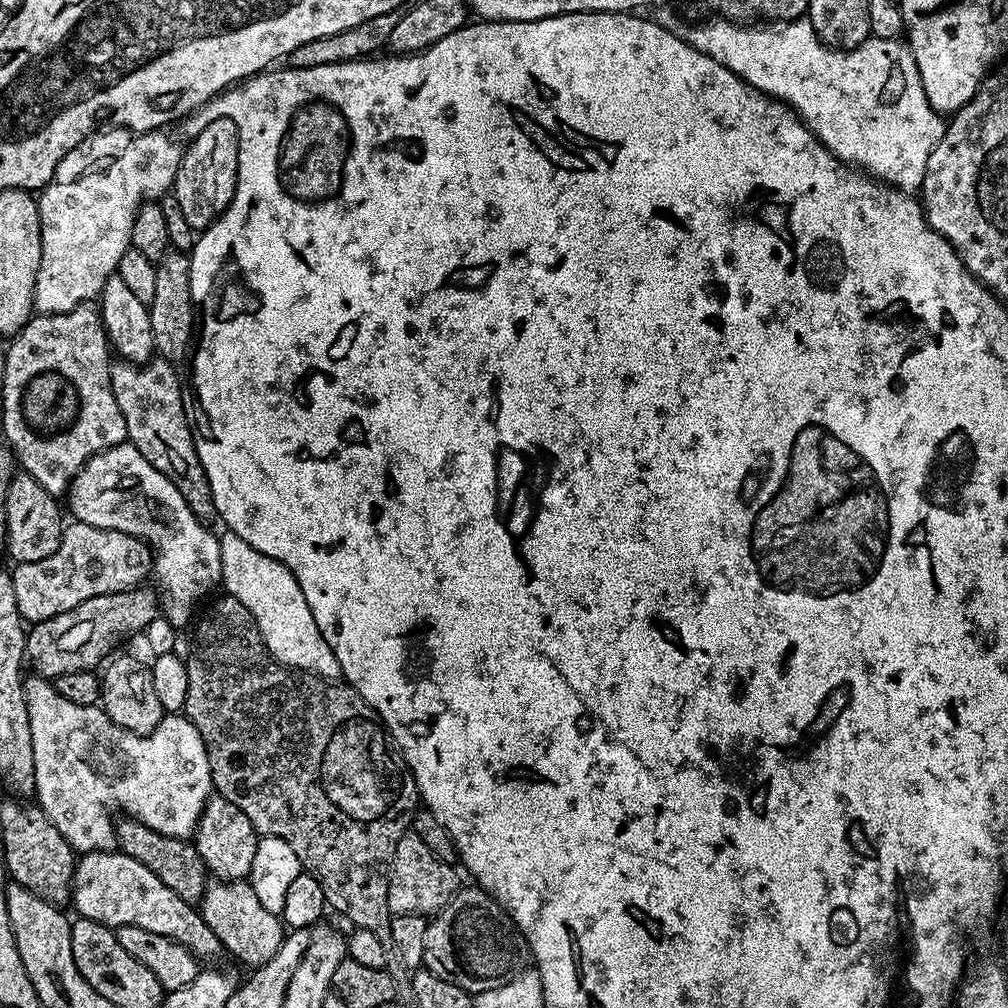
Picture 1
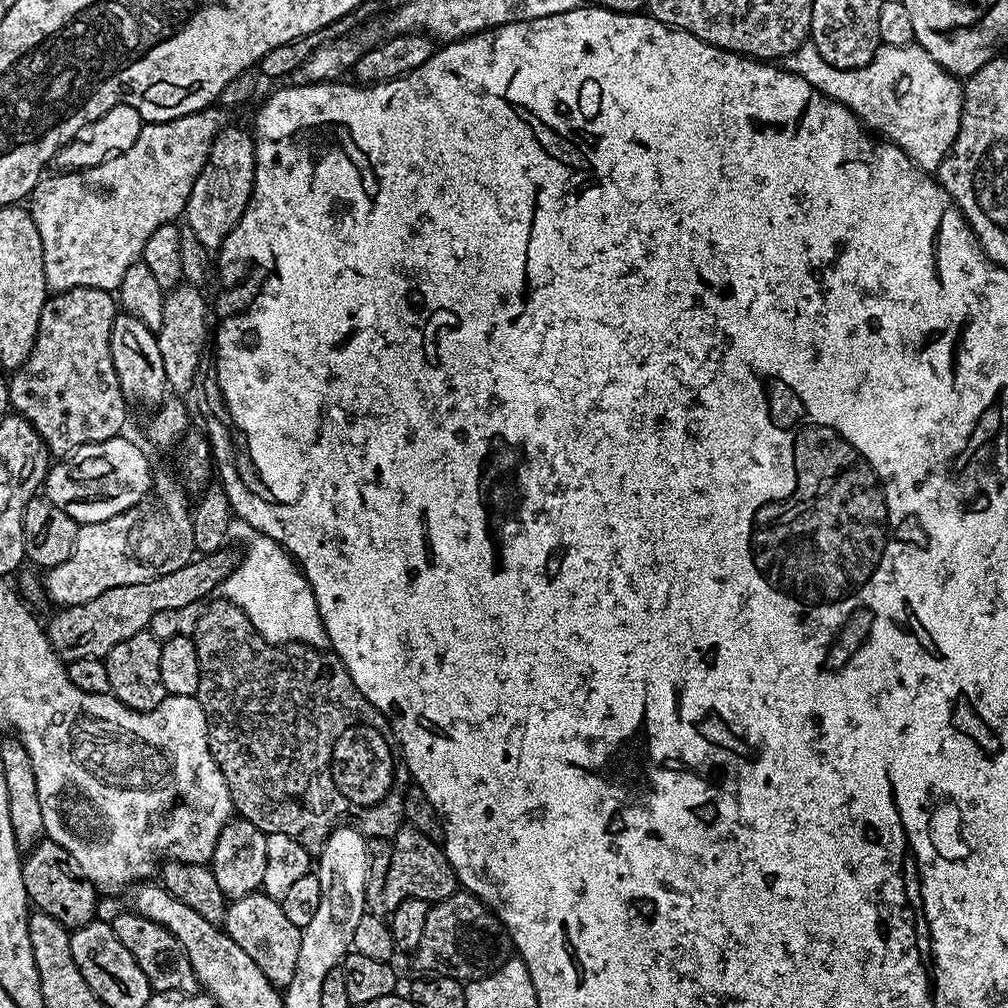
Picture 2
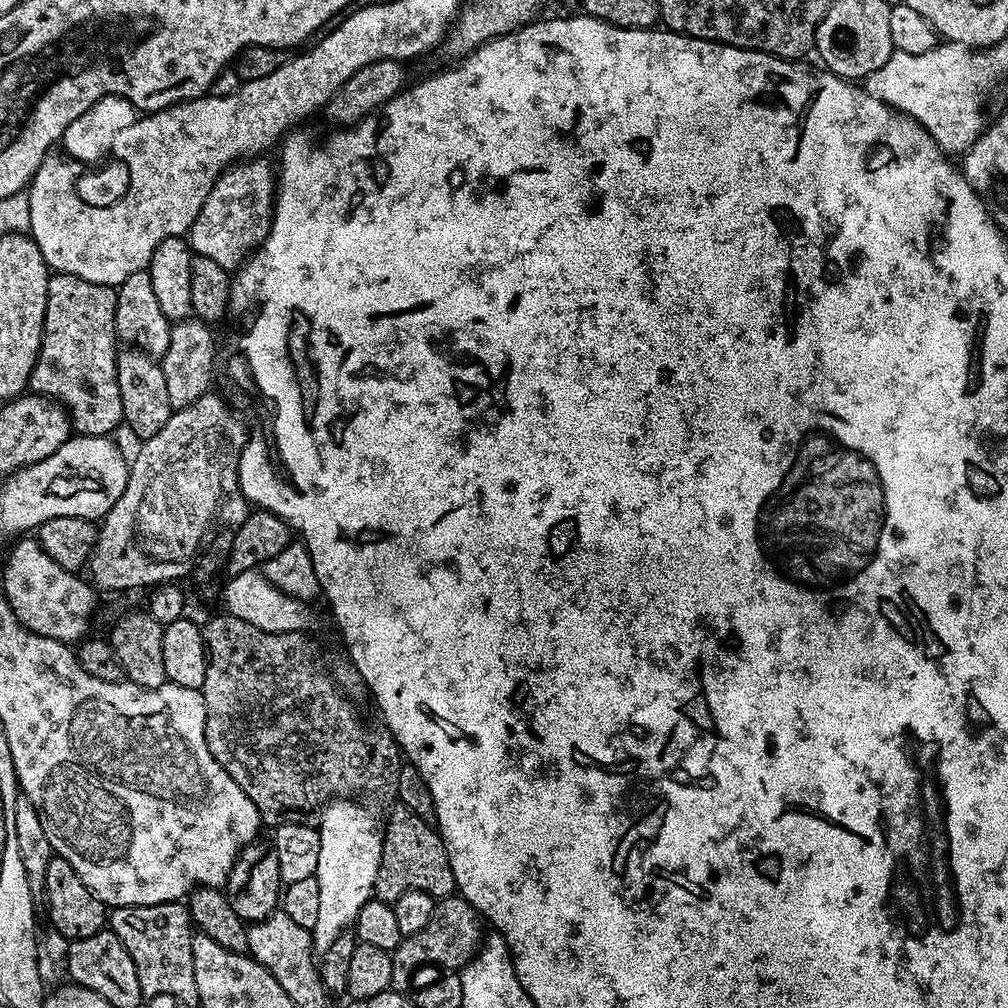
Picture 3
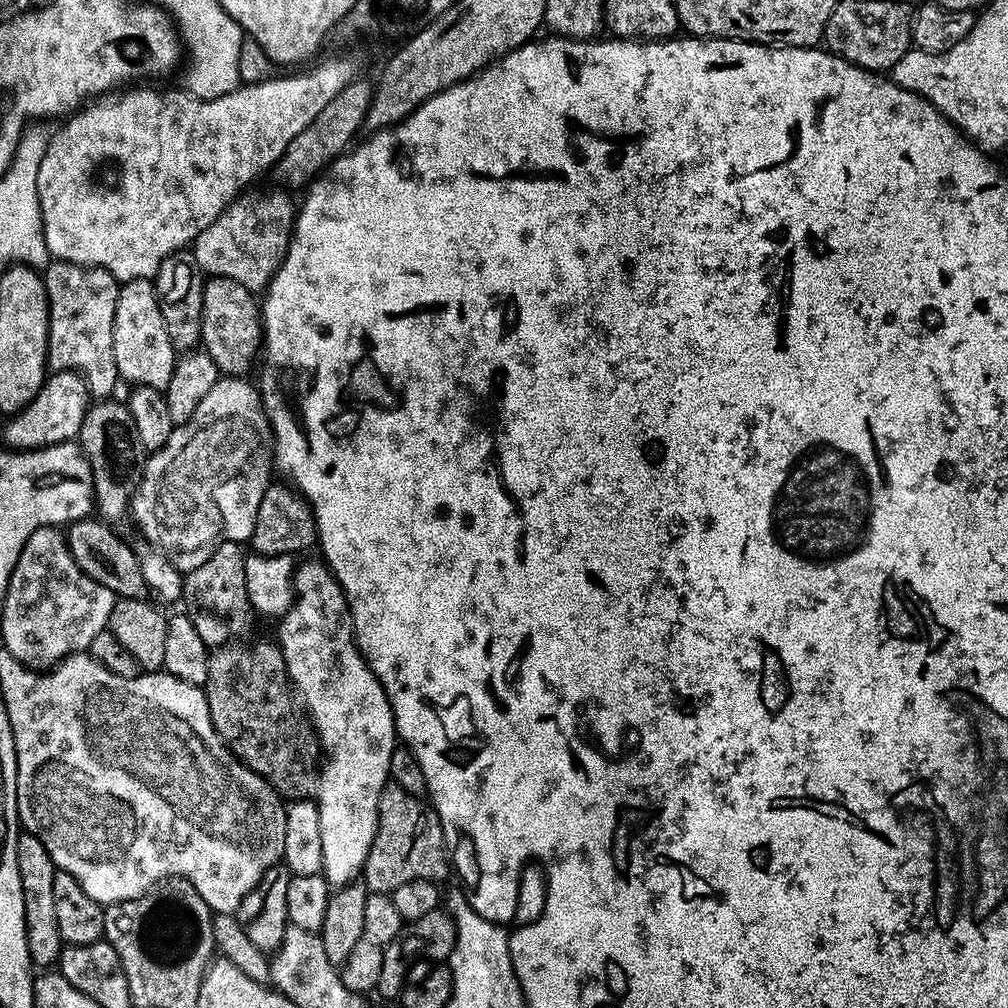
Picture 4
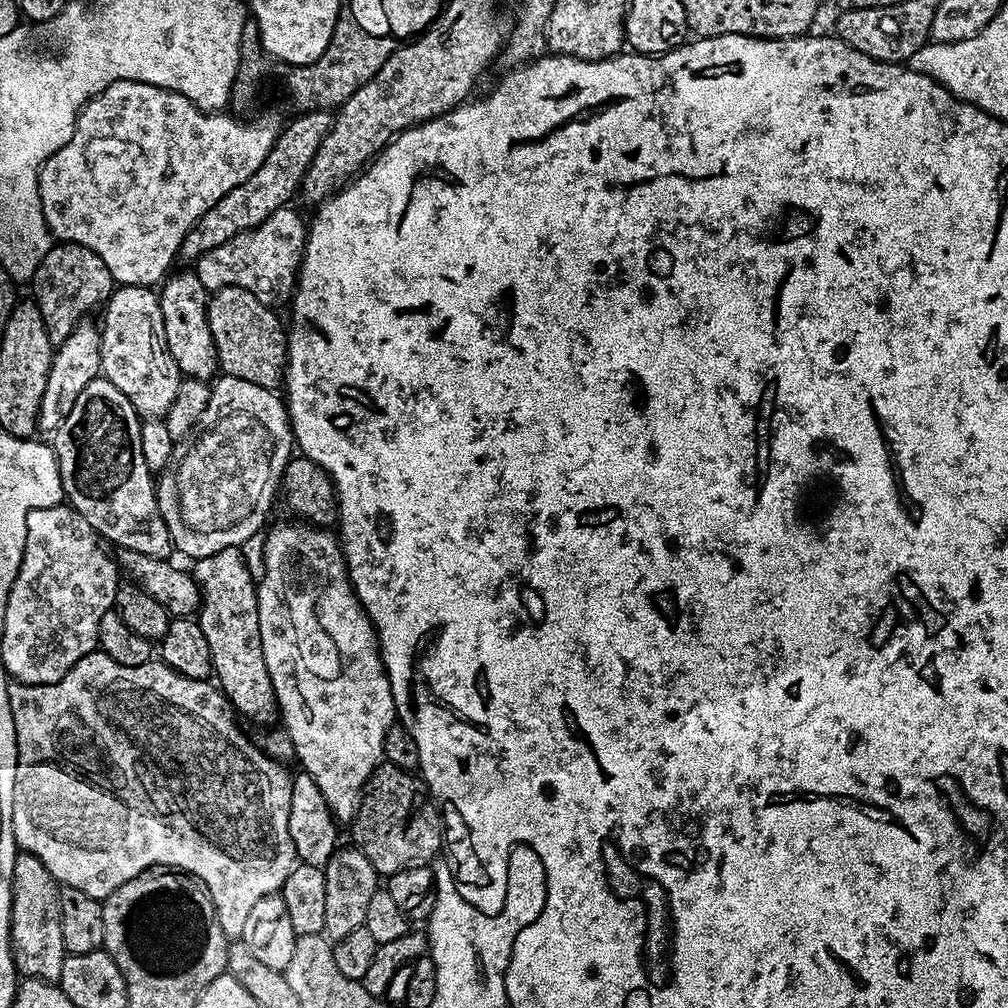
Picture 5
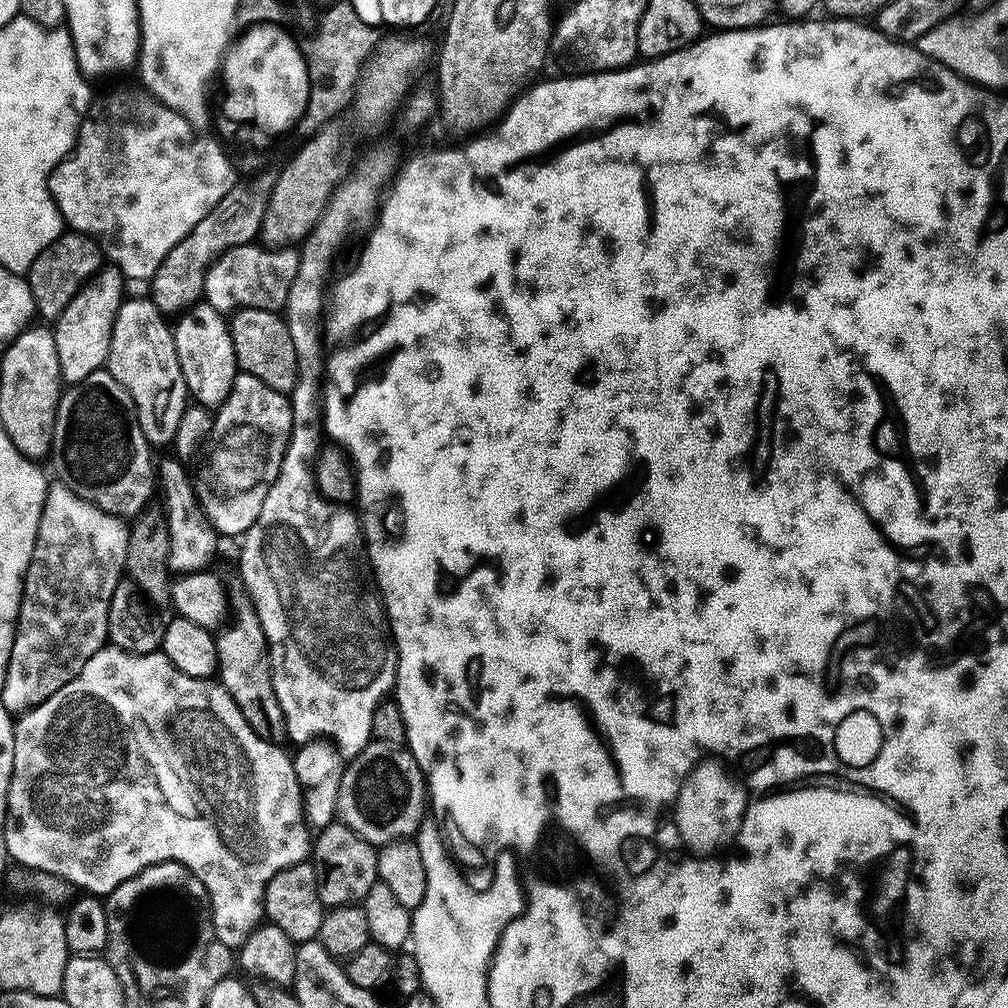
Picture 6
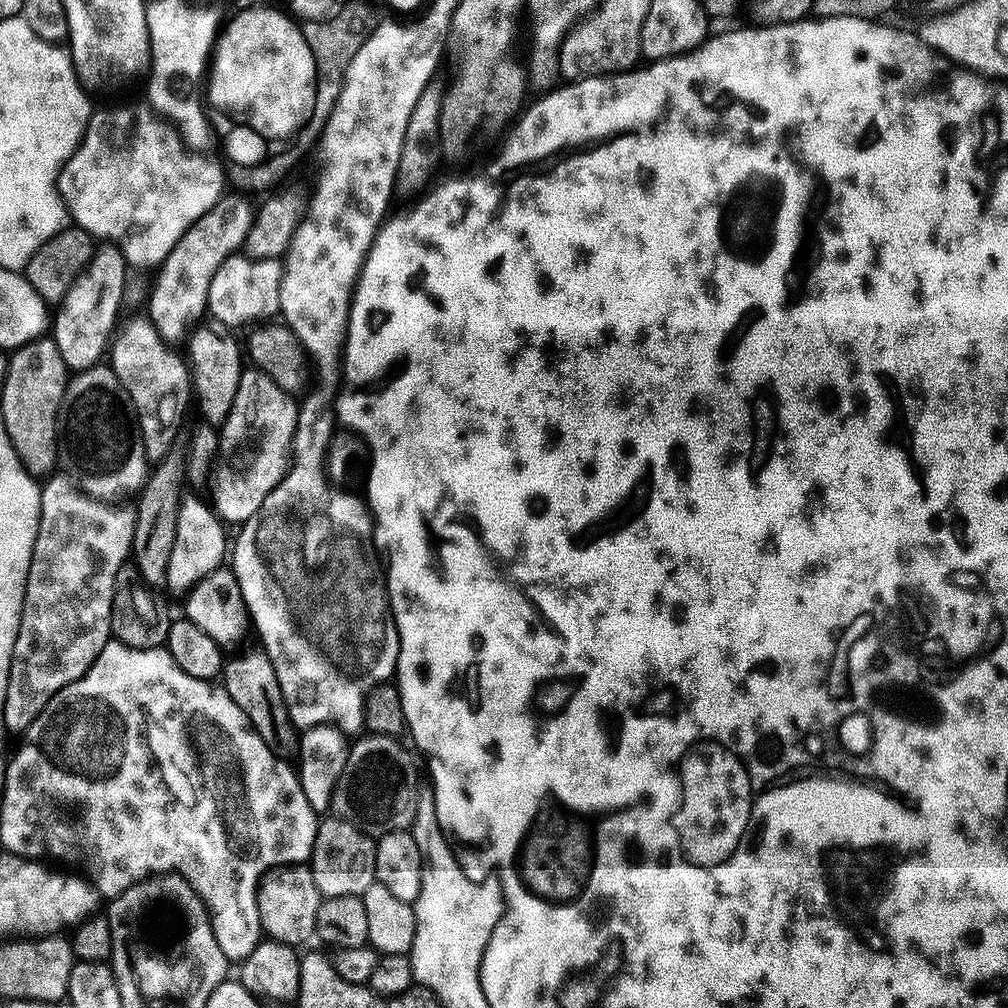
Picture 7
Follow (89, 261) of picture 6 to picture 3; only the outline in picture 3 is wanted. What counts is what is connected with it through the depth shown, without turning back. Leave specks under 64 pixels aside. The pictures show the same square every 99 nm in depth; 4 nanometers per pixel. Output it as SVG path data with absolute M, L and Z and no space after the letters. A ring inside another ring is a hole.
M52 272L48 277L44 333L28 386L35 395L47 396L57 404L63 404L73 429L81 436L108 436L116 427L121 427L124 411L116 381L117 351L116 288L111 284L86 282L86 278L74 274Z

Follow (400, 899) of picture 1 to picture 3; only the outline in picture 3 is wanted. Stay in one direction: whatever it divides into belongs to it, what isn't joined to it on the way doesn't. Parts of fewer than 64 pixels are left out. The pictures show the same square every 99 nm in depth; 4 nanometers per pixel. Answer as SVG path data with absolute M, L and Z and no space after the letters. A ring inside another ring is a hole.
M403 810L402 816L408 819L408 832L396 832L395 826L387 823L382 828L384 845L374 889L375 899L391 902L406 890L426 890L426 894L437 898L453 895L457 891L456 879L450 870L439 831L429 821L418 818L414 810Z

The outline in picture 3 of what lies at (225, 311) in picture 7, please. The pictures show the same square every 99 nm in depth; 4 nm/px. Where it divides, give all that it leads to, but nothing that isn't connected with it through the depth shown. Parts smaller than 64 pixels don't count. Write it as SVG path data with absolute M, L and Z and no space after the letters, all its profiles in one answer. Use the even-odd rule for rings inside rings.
M264 158L239 161L216 179L198 218L194 218L186 239L195 255L205 256L218 266L239 269L250 253L268 236L276 202L278 176Z

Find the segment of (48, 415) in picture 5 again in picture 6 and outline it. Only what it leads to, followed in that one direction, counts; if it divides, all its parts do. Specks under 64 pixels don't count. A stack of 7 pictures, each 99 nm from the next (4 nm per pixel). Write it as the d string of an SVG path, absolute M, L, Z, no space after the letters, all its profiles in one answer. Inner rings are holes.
M89 282L80 288L78 294L74 294L70 306L66 306L66 310L62 310L62 314L54 321L60 379L68 386L90 378L90 374L101 371L108 362L114 318L122 302L104 290L92 295L93 286Z

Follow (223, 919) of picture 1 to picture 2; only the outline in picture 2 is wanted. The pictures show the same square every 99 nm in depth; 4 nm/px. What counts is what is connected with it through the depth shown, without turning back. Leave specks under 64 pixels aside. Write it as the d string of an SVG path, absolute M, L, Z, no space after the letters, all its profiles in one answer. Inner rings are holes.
M263 891L251 892L229 903L222 925L225 932L266 974L270 983L283 990L288 987L290 978L294 978L294 966L298 966L298 946L300 945L300 933L302 929L294 926L286 913L282 911L279 900L265 896Z

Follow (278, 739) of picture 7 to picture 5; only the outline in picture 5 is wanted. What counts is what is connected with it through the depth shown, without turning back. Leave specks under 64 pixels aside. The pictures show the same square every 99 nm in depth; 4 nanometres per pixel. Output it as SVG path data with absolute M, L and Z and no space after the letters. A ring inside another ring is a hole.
M223 548L209 556L199 557L190 571L192 579L196 581L202 593L202 603L198 609L198 623L202 634L206 634L206 642L210 646L212 655L212 670L215 683L224 693L227 703L241 717L253 720L256 724L272 724L281 719L280 705L276 703L276 692L270 682L270 674L266 670L266 662L262 654L262 634L258 622L258 602L256 594L258 591L257 581L252 580L252 572L248 569L246 561L240 557L241 549Z

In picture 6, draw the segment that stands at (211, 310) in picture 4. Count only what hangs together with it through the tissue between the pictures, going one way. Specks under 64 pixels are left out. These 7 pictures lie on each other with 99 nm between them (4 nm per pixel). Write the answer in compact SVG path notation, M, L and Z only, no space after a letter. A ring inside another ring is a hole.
M238 308L228 320L230 338L234 342L237 369L246 374L254 374L266 386L285 394L291 393L296 385L298 362L294 354L294 342L290 338L288 321L280 312Z

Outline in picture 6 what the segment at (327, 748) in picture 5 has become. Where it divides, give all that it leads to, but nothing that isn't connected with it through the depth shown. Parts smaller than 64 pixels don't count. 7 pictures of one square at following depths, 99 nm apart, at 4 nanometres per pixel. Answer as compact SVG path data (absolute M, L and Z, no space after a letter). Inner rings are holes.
M360 192L360 196L352 196L352 200L340 200L340 204L329 203L319 222L315 224L299 245L300 262L295 274L295 280L290 284L290 294L286 305L286 319L290 338L294 342L294 354L298 362L296 371L296 385L292 387L290 399L292 402L292 429L288 435L288 445L282 458L282 470L278 470L278 478L274 478L274 486L266 494L266 502L262 504L262 510L258 514L256 521L244 531L240 548L240 576L243 587L252 598L252 604L256 607L256 613L260 619L260 625L264 631L264 637L268 639L267 659L272 665L272 681L274 682L274 694L278 694L278 702L282 706L282 714L286 718L288 727L288 740L293 745L307 745L315 741L315 736L329 736L341 757L353 758L364 751L364 747L372 740L372 723L376 709L384 703L386 697L396 687L396 645L390 639L390 629L384 611L384 602L380 599L375 579L370 571L368 554L364 547L364 534L360 530L359 515L351 507L343 504L331 504L325 496L320 495L316 489L316 477L314 475L314 461L316 455L320 453L322 447L322 379L324 376L324 361L326 359L326 348L320 345L322 340L322 311L326 306L326 285L329 283L328 271L332 268L332 258L336 250L345 245L346 238L340 234L340 224L336 220L348 220L348 216L355 216L357 221L363 221L368 211L373 211L377 203L372 200L372 192Z

